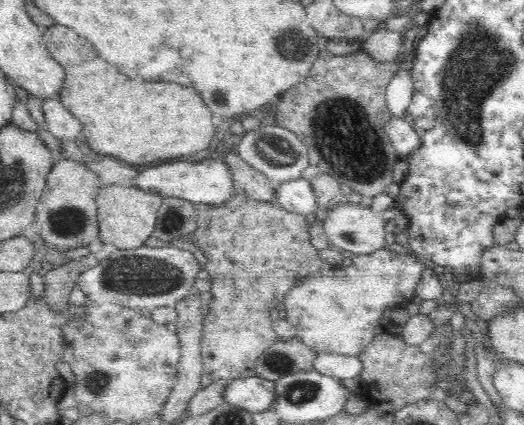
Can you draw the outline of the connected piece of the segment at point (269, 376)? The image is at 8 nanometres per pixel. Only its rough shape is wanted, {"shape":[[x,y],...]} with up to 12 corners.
{"shape":[[299,337],[278,340],[255,362],[272,382],[312,370],[318,353]]}

